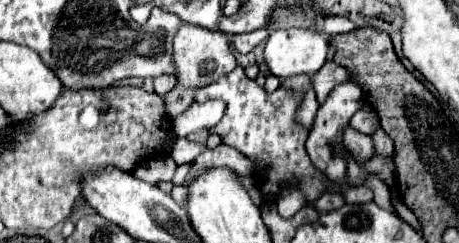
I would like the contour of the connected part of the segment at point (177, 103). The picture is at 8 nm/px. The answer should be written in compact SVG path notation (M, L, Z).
M184 23L174 37L174 63L178 67L178 83L164 97L166 99L166 105L164 105L166 115L170 119L180 115L186 107L190 107L194 103L192 95L194 95L196 87L204 87L204 85L210 85L212 81L218 81L222 75L230 73L238 65L232 49L230 49L230 41L228 41L226 33L208 31L202 27L188 25L188 23Z

